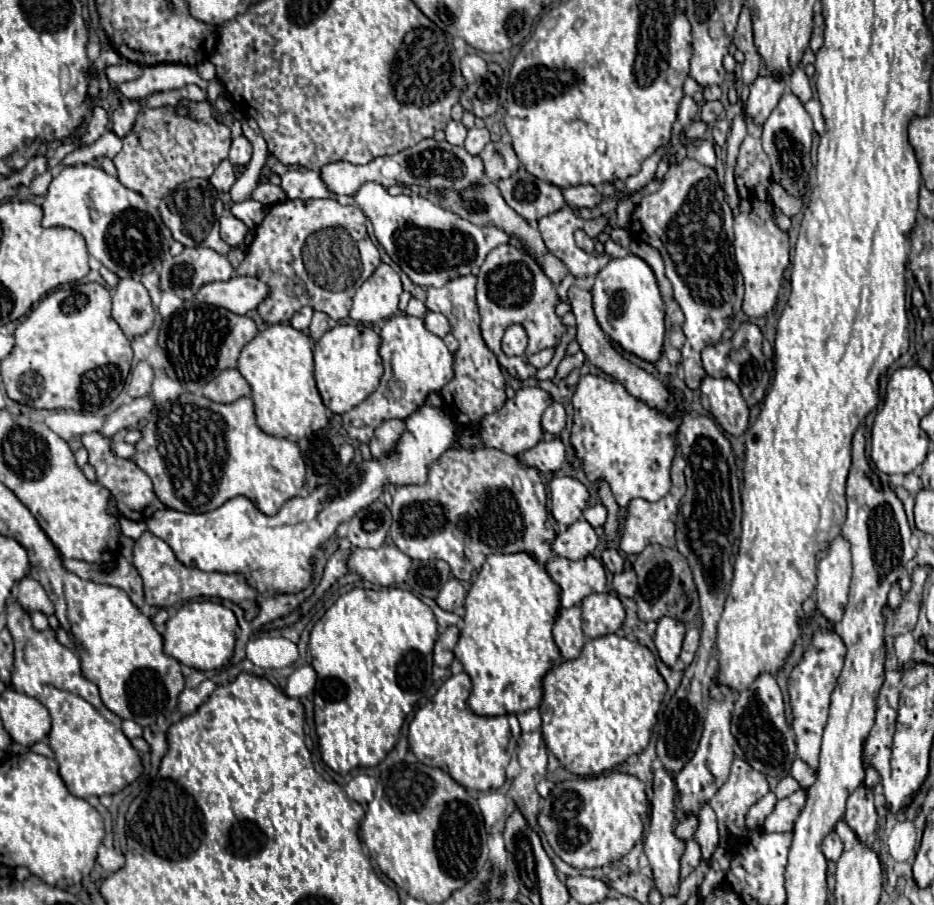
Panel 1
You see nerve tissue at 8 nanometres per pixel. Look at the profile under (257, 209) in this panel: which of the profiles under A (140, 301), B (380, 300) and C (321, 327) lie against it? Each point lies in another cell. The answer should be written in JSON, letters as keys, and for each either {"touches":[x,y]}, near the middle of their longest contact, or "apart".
{"A":"apart","B":"apart","C":"apart"}

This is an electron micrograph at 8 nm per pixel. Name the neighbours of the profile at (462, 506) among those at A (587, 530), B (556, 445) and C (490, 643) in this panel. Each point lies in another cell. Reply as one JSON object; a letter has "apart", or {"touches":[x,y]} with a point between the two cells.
{"A":{"touches":[552,543]},"B":{"touches":[531,466]},"C":{"touches":[507,553]}}

